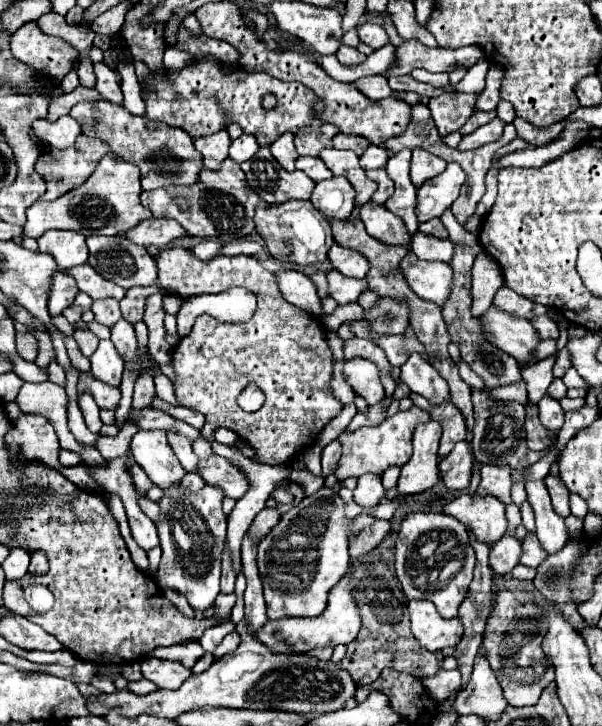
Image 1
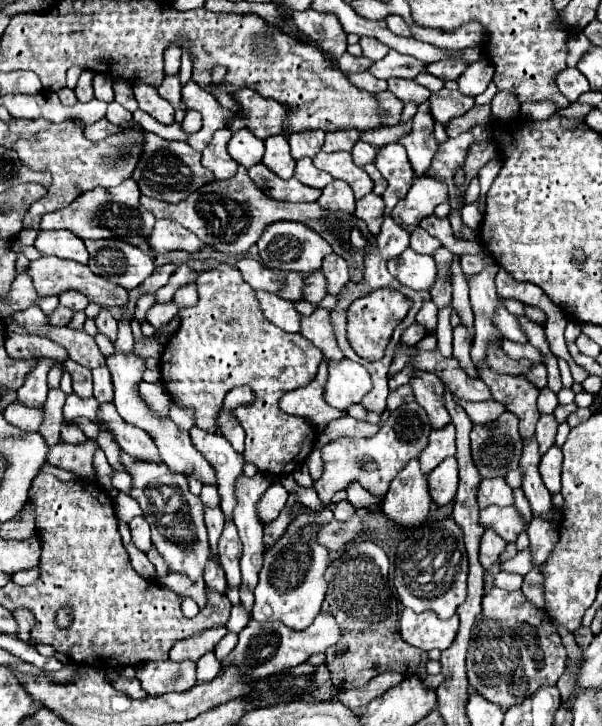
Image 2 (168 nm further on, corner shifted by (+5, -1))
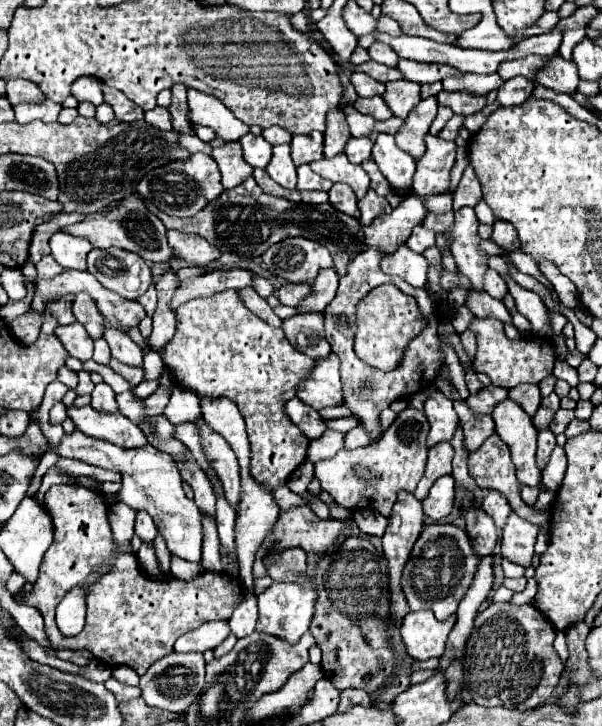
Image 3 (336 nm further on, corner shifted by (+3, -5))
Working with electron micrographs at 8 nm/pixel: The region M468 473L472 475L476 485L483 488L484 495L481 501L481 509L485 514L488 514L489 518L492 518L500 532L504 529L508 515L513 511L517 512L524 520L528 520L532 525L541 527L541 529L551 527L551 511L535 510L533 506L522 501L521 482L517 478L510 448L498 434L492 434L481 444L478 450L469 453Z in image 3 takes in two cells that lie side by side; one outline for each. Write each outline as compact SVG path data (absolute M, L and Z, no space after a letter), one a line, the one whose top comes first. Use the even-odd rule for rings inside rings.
M492 434L492 436L481 444L478 450L473 450L469 453L468 473L472 475L472 478L476 481L476 485L483 488L484 492L499 490L508 499L512 511L517 512L524 520L528 520L532 525L539 526L541 529L549 529L551 527L551 511L535 510L533 506L527 505L522 501L521 482L517 478L516 467L512 460L510 448L498 434Z
M499 490L484 492L481 509L485 514L488 514L489 518L492 518L492 521L495 522L495 526L500 532L504 529L508 515L513 512L508 499Z

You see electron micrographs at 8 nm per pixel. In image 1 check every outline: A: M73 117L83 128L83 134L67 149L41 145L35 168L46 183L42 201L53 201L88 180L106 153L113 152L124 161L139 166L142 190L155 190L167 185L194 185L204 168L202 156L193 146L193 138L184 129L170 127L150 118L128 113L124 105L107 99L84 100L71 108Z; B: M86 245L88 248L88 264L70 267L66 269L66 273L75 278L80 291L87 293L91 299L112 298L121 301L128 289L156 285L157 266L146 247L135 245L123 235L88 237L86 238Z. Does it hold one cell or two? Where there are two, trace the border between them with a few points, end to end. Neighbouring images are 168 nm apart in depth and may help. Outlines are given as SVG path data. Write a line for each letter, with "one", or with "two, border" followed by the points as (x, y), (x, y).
A: two, border (83, 134), (99, 138), (110, 151)
B: two, border (88, 264), (108, 280), (126, 289)

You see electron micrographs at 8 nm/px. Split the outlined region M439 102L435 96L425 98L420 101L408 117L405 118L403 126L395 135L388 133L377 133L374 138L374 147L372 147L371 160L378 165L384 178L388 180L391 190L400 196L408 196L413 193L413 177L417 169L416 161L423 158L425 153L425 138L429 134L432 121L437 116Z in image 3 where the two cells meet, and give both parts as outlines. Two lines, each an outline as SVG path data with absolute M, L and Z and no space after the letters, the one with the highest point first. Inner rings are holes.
M435 96L420 101L408 117L405 118L400 131L395 134L398 148L408 152L415 161L423 158L425 153L425 138L429 134L432 121L437 116L439 102Z
M377 133L372 147L371 160L378 165L391 190L400 196L413 193L413 177L417 169L414 158L404 152L395 141L395 135Z

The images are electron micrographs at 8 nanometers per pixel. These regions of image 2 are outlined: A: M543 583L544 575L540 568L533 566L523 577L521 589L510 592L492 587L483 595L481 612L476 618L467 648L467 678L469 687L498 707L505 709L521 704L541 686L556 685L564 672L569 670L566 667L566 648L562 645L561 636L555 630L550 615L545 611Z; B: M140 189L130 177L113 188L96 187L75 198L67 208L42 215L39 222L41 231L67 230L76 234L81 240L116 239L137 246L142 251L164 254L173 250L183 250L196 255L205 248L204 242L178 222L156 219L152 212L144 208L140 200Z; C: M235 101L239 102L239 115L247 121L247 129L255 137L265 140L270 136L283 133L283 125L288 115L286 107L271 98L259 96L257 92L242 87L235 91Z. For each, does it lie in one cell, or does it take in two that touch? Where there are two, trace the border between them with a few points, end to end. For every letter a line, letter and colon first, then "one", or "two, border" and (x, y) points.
A: two, border (521, 589), (523, 594), (538, 608), (544, 609)
B: two, border (157, 219), (148, 238), (150, 250)
C: one

